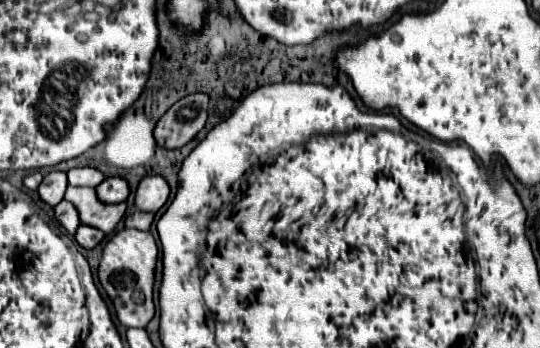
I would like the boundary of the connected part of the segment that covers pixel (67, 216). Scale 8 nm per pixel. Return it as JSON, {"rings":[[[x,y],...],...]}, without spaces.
{"rings":[[[62,200],[60,204],[54,206],[54,216],[56,216],[56,220],[58,220],[66,230],[68,230],[68,234],[74,236],[76,226],[80,226],[80,220],[78,220],[78,216],[76,216],[74,206],[72,206],[70,202]]]}

